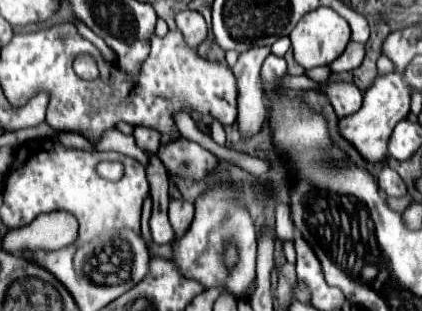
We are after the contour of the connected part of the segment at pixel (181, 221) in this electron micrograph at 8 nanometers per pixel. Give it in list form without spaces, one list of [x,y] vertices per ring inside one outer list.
[[[171,199],[169,203],[169,221],[175,229],[175,237],[183,237],[193,219],[193,203],[183,199]]]

